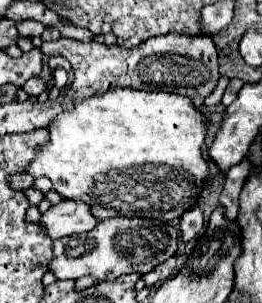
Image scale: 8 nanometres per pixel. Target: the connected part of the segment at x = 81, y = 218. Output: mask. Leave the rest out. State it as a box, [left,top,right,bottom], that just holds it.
[40,200,98,240]

